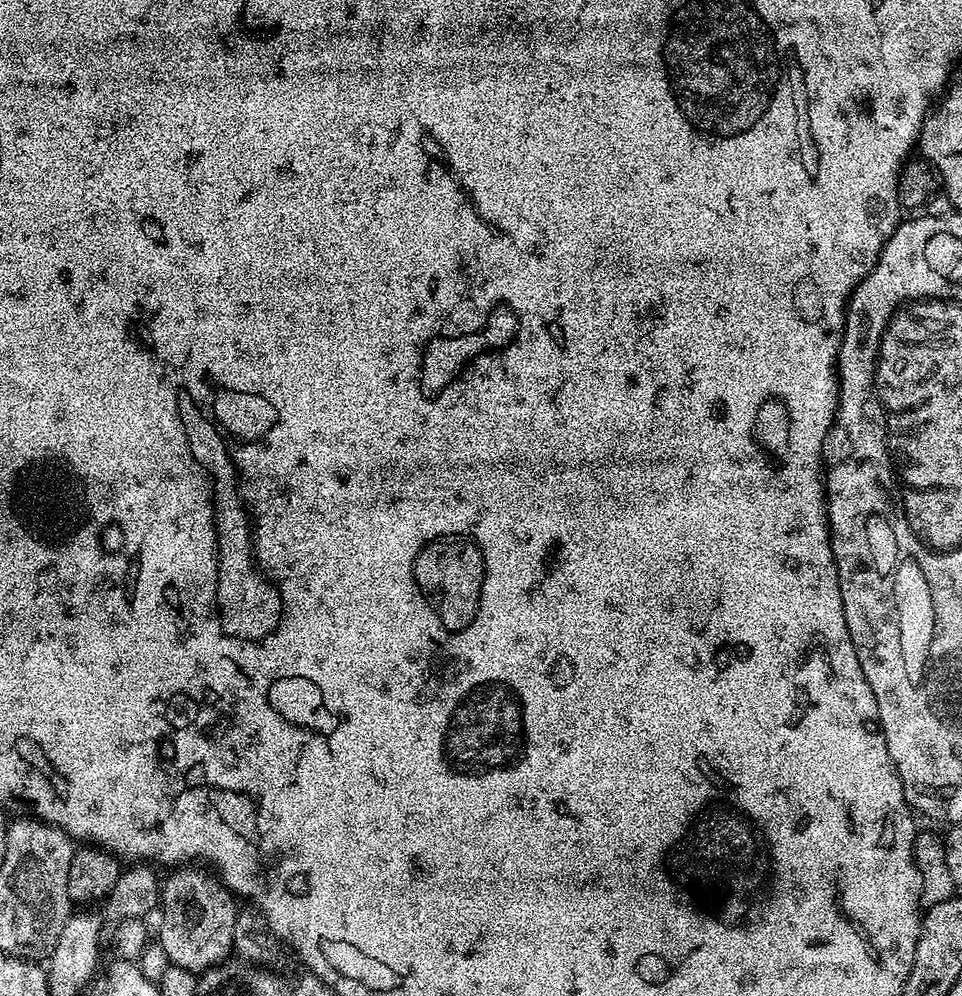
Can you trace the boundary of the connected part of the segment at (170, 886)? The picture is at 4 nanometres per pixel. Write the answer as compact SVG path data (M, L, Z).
M180 866L169 872L172 873L163 877L160 889L159 907L162 912L164 908L164 917L160 920L158 936L169 965L199 974L225 963L234 952L237 897L207 867Z

